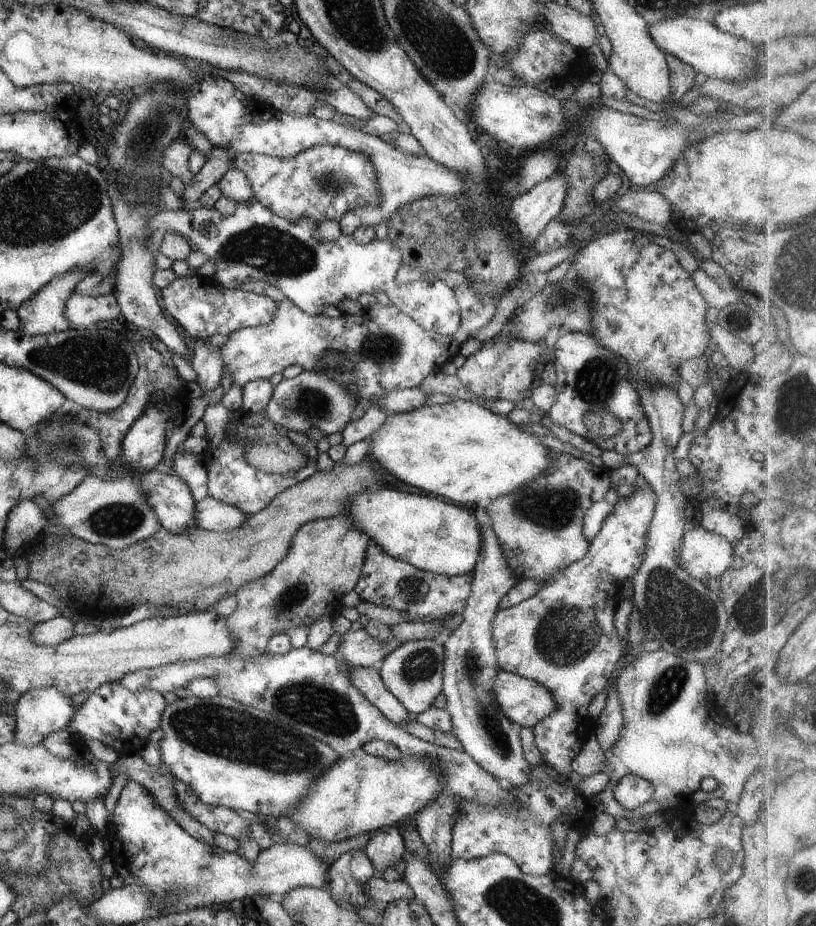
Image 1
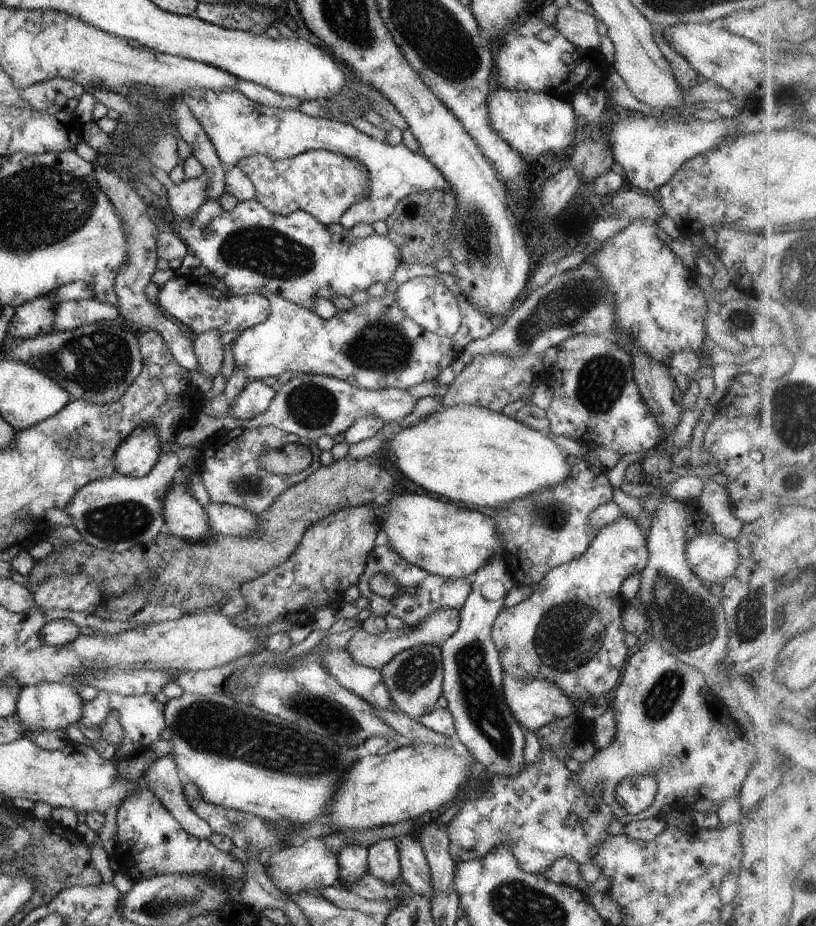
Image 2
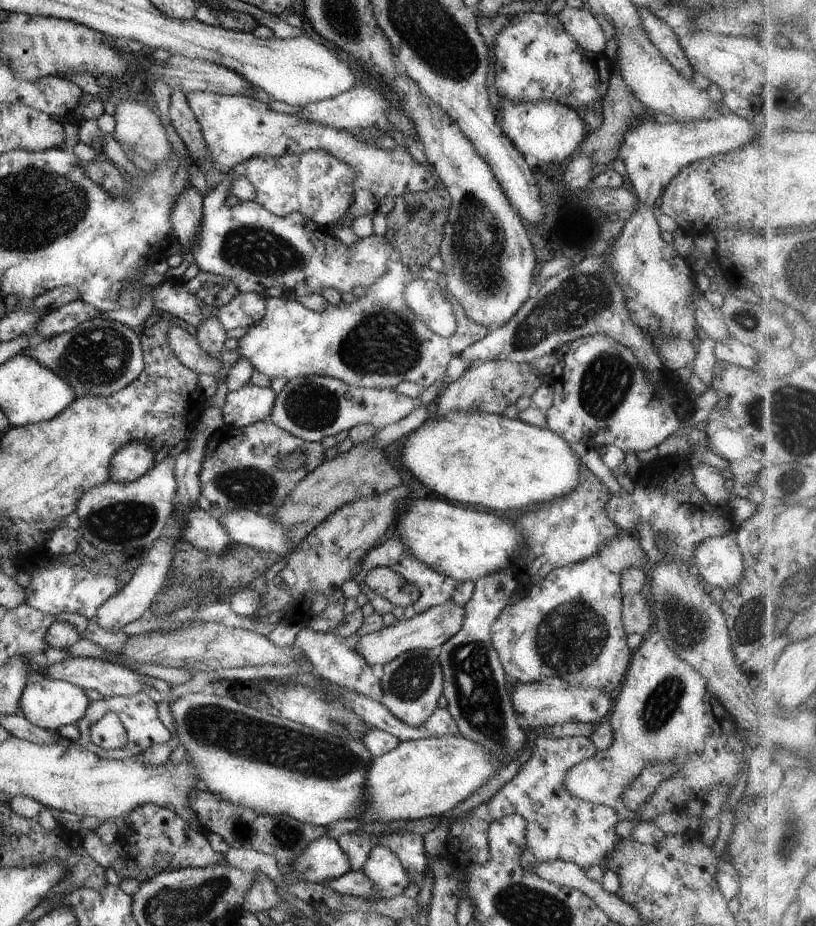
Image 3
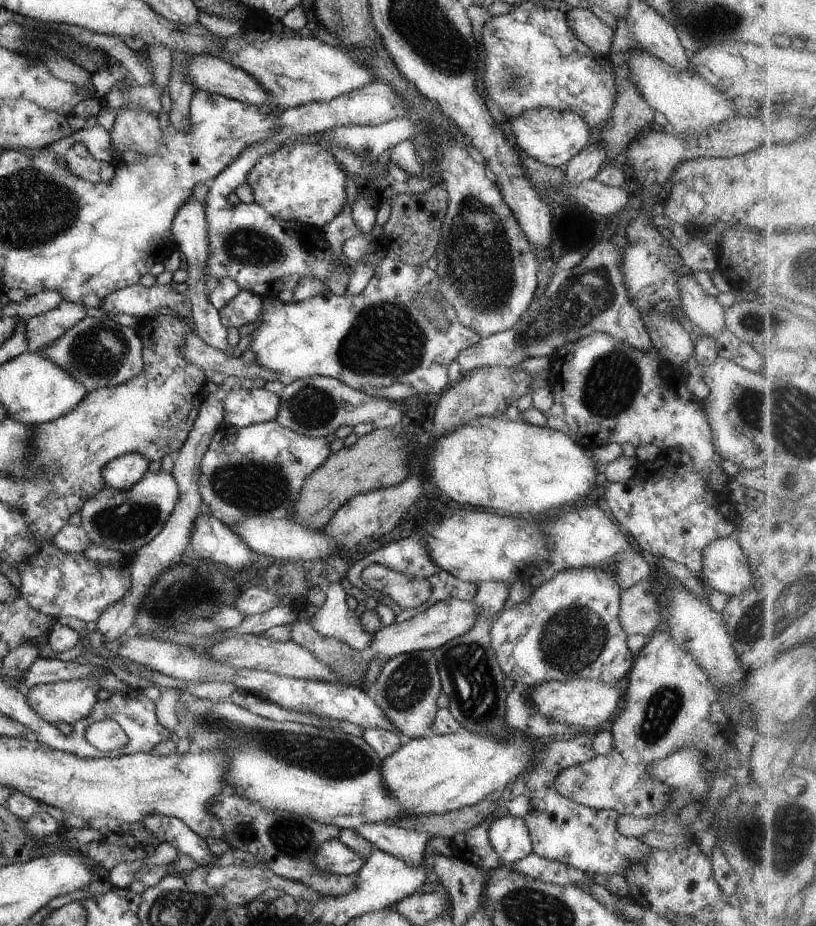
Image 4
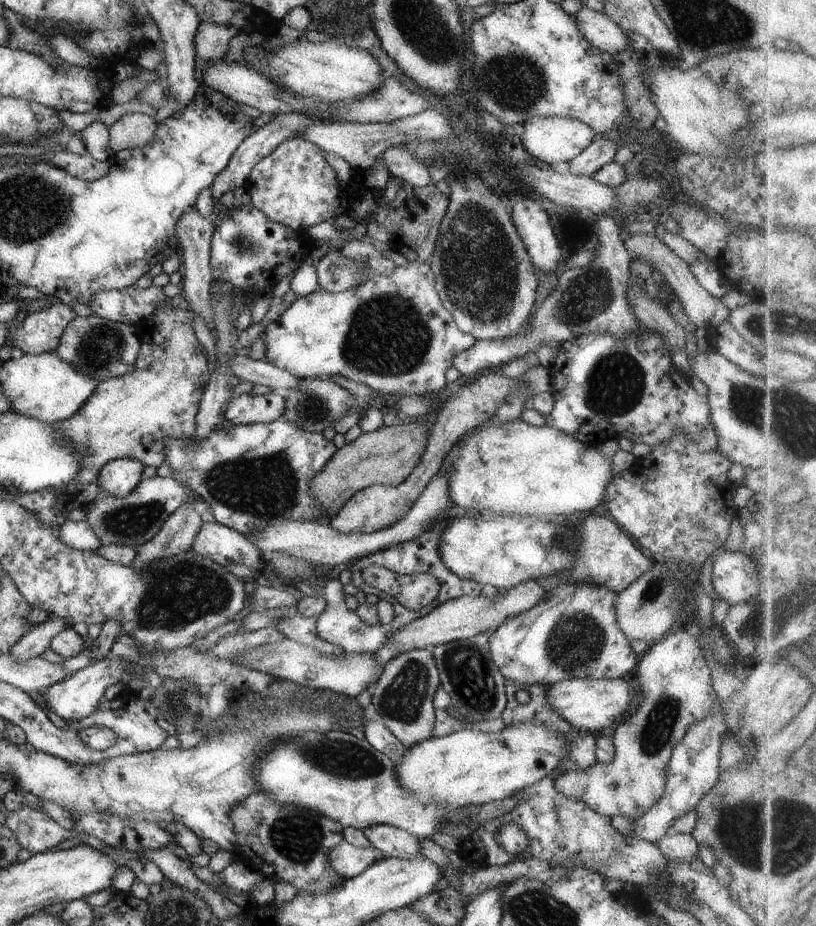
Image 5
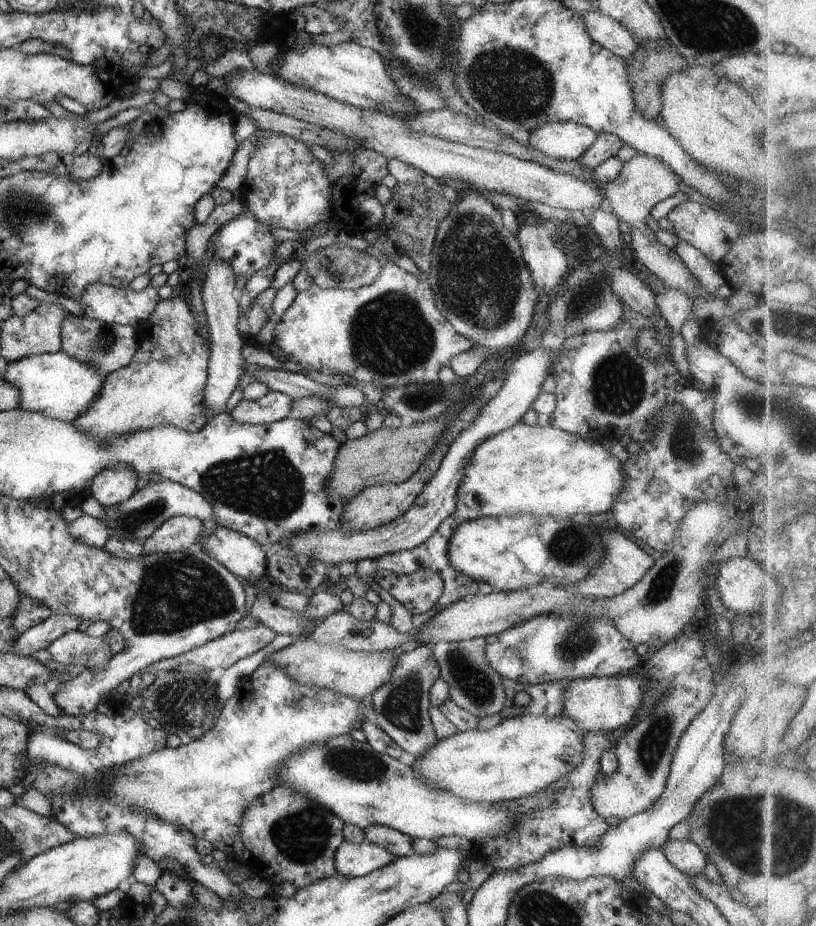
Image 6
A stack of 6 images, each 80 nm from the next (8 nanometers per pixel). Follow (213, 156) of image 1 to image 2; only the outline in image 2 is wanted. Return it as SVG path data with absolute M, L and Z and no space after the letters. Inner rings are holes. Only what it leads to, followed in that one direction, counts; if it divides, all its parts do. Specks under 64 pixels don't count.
M149 163L145 164L144 169L165 187L168 194L168 204L174 218L180 218L188 223L190 216L194 216L194 212L199 211L206 202L206 188L208 187L206 172L198 178L186 178L184 182L175 184L171 181L168 173Z

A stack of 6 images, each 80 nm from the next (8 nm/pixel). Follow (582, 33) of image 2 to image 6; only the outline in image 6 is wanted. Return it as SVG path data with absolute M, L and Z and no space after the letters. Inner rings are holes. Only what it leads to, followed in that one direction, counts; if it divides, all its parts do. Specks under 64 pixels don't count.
M596 10L582 13L582 19L590 38L600 47L610 50L615 56L628 58L638 50L639 45L632 32L627 30L612 16L607 16Z

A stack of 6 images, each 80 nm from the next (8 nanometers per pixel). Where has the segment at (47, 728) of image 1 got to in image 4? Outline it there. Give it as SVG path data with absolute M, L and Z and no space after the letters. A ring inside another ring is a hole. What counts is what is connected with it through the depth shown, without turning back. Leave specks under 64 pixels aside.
M70 680L52 684L42 684L26 691L28 704L46 722L66 722L74 725L78 720L87 718L97 701L100 684L90 680Z

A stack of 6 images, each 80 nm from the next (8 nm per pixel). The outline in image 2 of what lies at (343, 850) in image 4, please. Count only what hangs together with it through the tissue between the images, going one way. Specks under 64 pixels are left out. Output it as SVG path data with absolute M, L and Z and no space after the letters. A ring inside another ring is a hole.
M322 837L310 838L310 840L299 842L290 848L284 848L280 852L273 852L270 856L270 864L264 868L280 892L292 895L293 893L314 890L314 888L340 886L338 855L326 848L326 842L322 840Z

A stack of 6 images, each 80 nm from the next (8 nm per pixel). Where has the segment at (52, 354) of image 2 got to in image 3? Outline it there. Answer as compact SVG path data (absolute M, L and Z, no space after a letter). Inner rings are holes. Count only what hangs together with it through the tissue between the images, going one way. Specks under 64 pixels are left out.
M92 318L60 336L42 340L33 348L28 346L23 354L36 358L36 362L66 380L78 397L111 396L136 380L146 366L140 339L143 330L142 325L131 329L116 320Z

